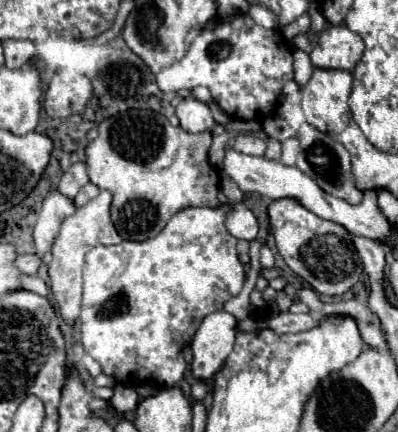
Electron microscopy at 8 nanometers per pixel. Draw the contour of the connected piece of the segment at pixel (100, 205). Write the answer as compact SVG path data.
M100 191L100 195L86 205L78 207L74 215L64 219L60 235L56 237L52 245L54 259L48 265L48 275L52 283L52 293L56 297L56 303L60 307L60 315L66 323L76 323L80 315L80 299L82 299L82 267L84 267L84 255L94 245L116 245L123 241L118 235L112 219L110 219L110 203L112 195L108 191Z

